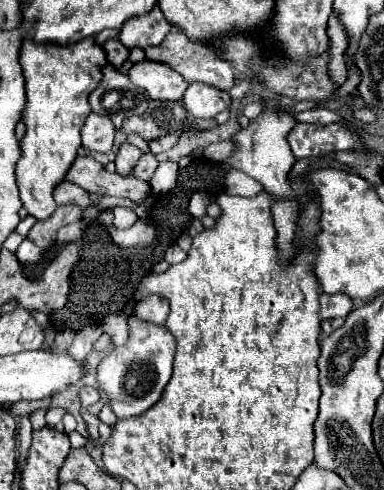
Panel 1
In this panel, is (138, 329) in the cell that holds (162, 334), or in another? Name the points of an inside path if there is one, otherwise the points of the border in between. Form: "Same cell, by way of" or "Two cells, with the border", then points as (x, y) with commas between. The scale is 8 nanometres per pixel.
Same cell, by way of (158, 331)

